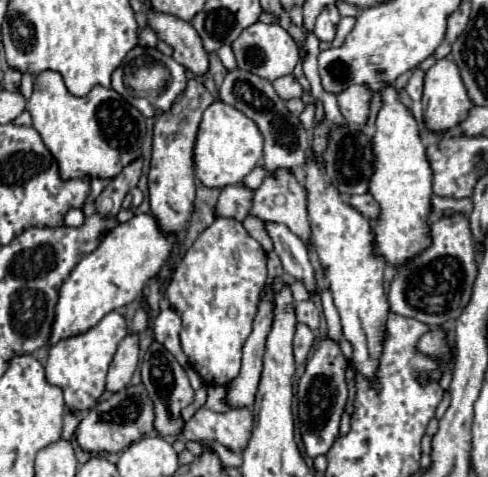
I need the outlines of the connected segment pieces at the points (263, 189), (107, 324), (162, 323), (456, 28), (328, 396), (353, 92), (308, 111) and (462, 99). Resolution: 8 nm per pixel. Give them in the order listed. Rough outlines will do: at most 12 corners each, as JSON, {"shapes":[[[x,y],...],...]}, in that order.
{"shapes":[[[266,173],[252,215],[310,239],[306,191],[296,175]],[[124,315],[48,349],[46,379],[84,413],[104,393]],[[162,307],[154,319],[154,339],[162,343],[184,369],[182,319],[174,309]],[[470,3],[448,17],[446,41],[454,43],[470,19]],[[324,339],[298,383],[308,457],[338,437],[346,359]],[[350,85],[338,93],[340,113],[362,127],[370,113],[370,91]],[[306,103],[306,109],[300,113],[304,129],[312,129],[316,103]],[[438,59],[424,77],[424,127],[458,127],[472,101],[460,71]]]}

